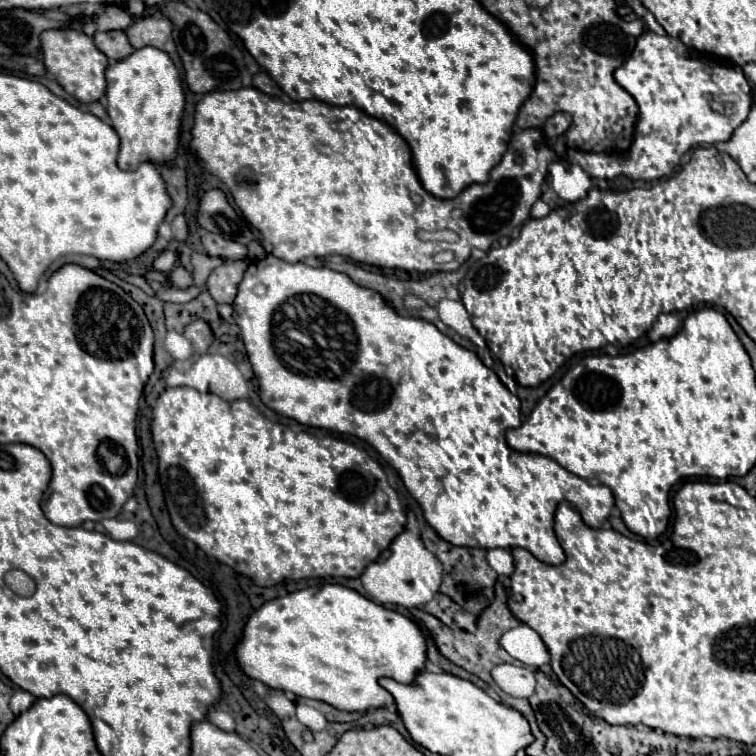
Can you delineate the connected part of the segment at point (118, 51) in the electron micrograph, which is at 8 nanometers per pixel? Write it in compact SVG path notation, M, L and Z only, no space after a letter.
M97 31L93 35L93 43L95 43L95 47L99 47L99 51L103 51L107 55L109 61L125 59L133 51L133 47L127 41L127 35L123 31Z

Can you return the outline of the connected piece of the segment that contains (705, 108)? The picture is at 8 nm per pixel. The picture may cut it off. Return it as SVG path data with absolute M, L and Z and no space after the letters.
M643 33L631 57L615 69L615 81L635 99L639 113L633 127L633 143L627 153L587 153L567 149L567 159L577 163L593 179L625 177L629 181L655 181L673 173L683 153L693 145L727 141L753 105L751 87L739 65L703 63L691 59L691 47L669 35Z

